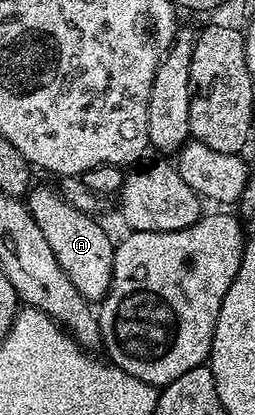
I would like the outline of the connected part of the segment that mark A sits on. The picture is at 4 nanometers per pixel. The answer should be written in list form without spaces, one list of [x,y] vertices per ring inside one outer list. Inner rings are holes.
[[[34,185],[27,195],[27,205],[47,244],[51,244],[51,252],[55,260],[59,260],[59,268],[67,272],[67,280],[75,284],[77,293],[82,294],[86,302],[100,303],[111,288],[114,239],[109,239],[108,232],[97,223],[94,215],[79,212],[79,208],[73,208],[63,200],[60,189]]]

